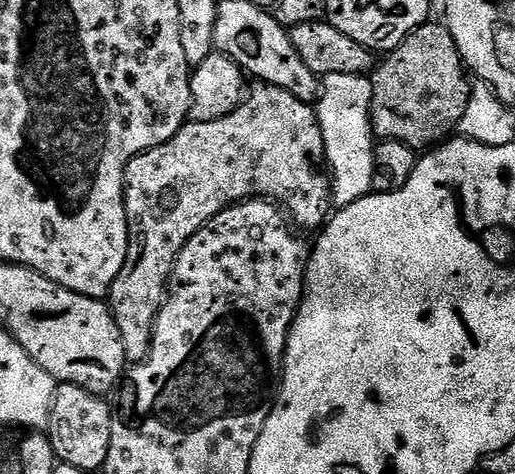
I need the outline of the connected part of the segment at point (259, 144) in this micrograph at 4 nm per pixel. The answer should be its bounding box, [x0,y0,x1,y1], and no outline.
[107,83,334,365]

